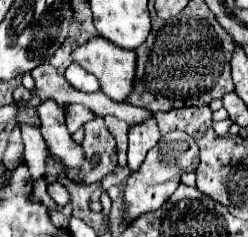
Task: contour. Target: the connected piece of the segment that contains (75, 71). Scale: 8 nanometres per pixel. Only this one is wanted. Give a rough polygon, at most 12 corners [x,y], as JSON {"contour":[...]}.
{"contour":[[70,64],[64,78],[80,92],[100,90],[96,76]]}

